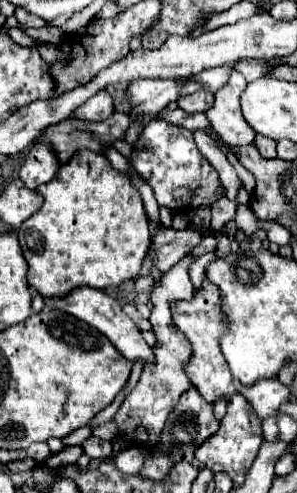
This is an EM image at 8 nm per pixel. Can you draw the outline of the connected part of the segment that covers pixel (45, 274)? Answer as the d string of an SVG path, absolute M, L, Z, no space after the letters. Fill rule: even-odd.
M77 152L67 164L59 168L55 178L41 184L37 190L43 196L43 206L27 218L19 230L19 244L23 256L29 264L27 282L43 298L63 298L79 286L91 286L97 290L107 290L109 286L119 286L125 280L137 278L151 246L149 218L143 208L139 192L131 186L127 176L115 172L109 160L99 152Z

